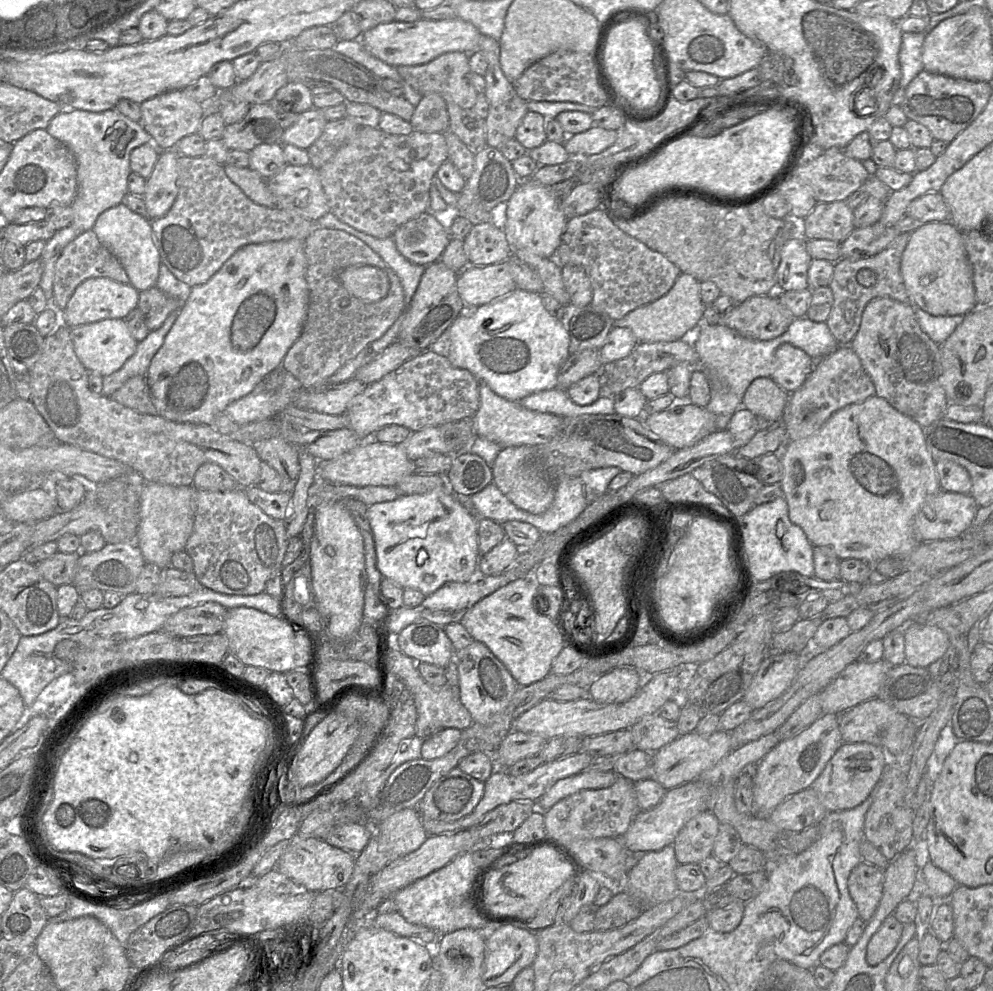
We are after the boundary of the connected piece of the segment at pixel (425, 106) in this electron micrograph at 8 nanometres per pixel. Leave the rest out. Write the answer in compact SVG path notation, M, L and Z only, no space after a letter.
M437 93L422 96L411 117L414 131L424 133L444 133L449 129L449 115L446 101Z

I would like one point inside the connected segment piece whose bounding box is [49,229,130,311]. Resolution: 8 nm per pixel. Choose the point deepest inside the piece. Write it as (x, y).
(85, 257)

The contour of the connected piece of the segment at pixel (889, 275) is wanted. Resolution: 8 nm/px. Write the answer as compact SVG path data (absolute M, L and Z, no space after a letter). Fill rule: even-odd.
M909 232L900 233L885 249L879 253L860 259L841 258L834 266L829 284L834 302L826 321L831 333L841 345L849 345L857 334L866 305L876 297L889 297L910 303L903 277L901 275L902 254L910 239Z

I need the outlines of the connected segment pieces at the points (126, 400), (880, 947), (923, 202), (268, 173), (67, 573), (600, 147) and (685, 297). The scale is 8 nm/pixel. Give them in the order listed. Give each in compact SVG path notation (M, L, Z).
M145 376L129 378L110 398L137 412L157 415Z
M893 915L888 916L867 945L867 964L876 966L886 959L896 948L902 931L903 924Z
M928 192L909 204L906 215L922 223L950 221L951 211L940 192Z
M280 143L260 144L249 151L249 168L265 179L272 178L286 165L283 145Z
M56 552L51 557L34 563L38 572L56 587L72 584L79 553Z
M592 126L585 132L568 135L564 147L571 157L585 157L598 154L615 143L619 136L617 130L607 130Z
M681 273L668 293L629 312L616 320L614 326L631 329L639 343L682 340L691 337L701 325L705 307L700 297L700 282L689 274Z

